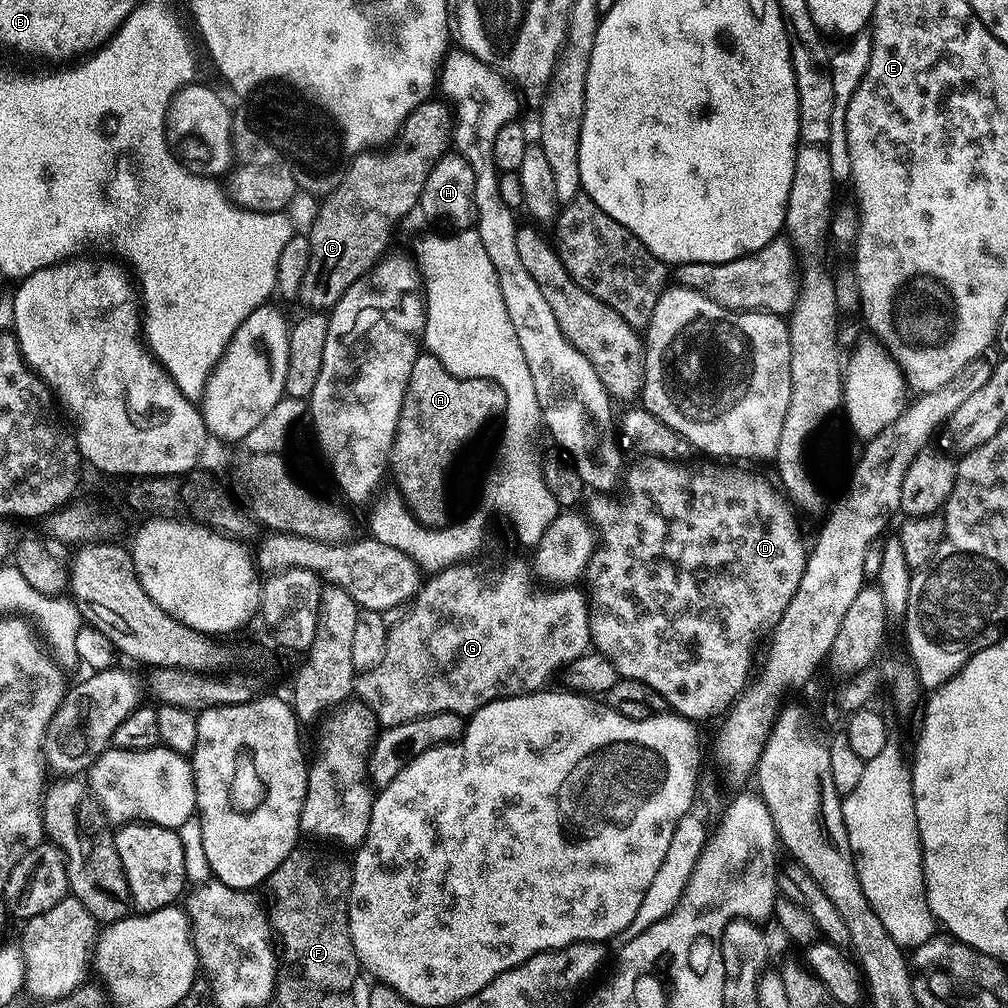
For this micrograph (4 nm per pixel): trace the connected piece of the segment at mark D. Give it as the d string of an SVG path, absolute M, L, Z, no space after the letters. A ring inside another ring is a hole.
M641 455L638 460L640 461L637 464L627 465L626 475L622 480L624 493L620 497L614 496L616 494L592 494L586 500L586 516L598 537L598 543L582 575L588 603L588 634L595 651L605 656L623 679L646 682L650 690L658 690L665 705L675 715L685 716L693 722L712 720L715 716L720 718L727 713L736 697L749 683L750 673L753 671L752 655L755 654L760 639L763 636L765 639L776 627L782 614L786 614L786 606L790 606L790 598L794 598L794 590L798 590L798 582L802 582L802 574L808 561L806 544L804 548L804 540L800 537L800 528L796 525L796 516L792 513L793 505L789 497L777 485L776 489L766 477L759 476L756 472L747 472L744 469L747 467L729 466L724 462L688 464L689 462L681 462L679 459L649 455Z

